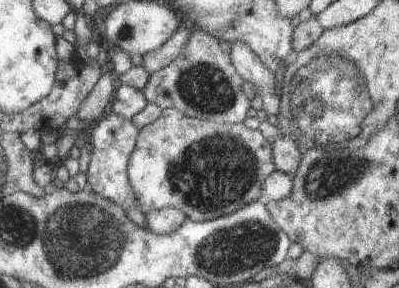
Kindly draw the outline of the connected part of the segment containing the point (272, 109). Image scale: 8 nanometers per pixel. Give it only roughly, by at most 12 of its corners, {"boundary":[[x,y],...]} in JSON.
{"boundary":[[246,43],[229,56],[242,81],[254,87],[273,119],[279,109],[274,75]]}

